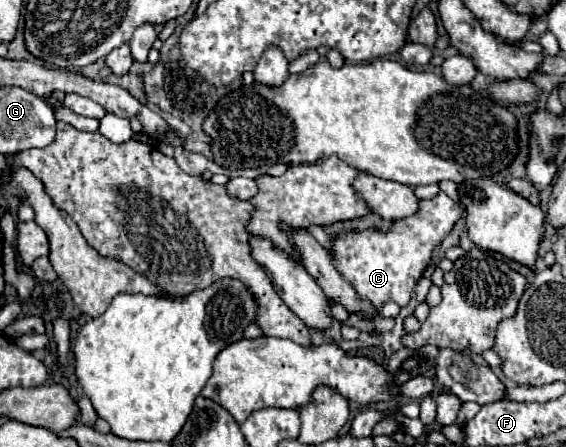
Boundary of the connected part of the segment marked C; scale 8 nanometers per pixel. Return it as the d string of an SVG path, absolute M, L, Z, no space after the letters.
M438 193L434 199L422 201L420 211L412 217L414 225L406 225L408 219L400 219L388 233L378 233L372 229L336 237L332 261L342 277L354 285L358 295L372 301L374 307L380 309L386 301L394 301L404 307L408 305L412 291L422 277L424 265L430 261L432 249L452 231L460 217L462 207L446 193Z

